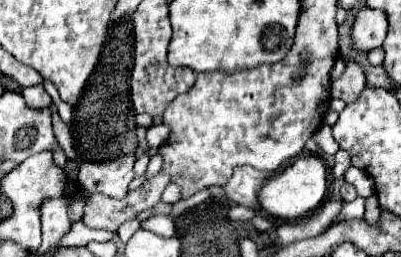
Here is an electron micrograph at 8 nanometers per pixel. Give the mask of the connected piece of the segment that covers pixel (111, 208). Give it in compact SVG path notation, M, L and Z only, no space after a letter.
M155 174L147 182L143 182L141 188L129 192L121 200L105 198L105 196L89 196L83 222L89 228L103 228L109 232L115 232L123 222L135 220L141 212L153 208L169 184L167 174Z

